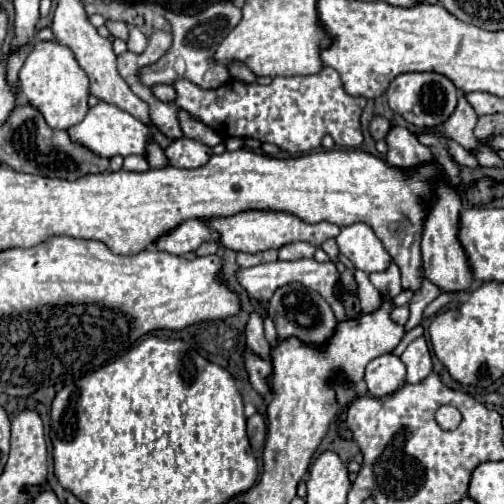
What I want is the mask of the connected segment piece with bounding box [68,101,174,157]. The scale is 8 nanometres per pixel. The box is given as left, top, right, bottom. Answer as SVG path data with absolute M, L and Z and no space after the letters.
M98 103L96 107L92 107L88 111L88 115L84 117L82 123L74 125L68 129L72 141L78 141L82 145L86 145L88 149L92 149L96 155L102 155L102 157L114 157L114 155L122 155L122 157L128 157L128 155L146 155L148 153L148 145L152 141L156 141L162 149L166 149L174 139L170 137L164 137L164 133L160 133L160 129L156 129L156 125L152 123L142 123L140 119L132 117L130 113L118 109L116 105L110 105L110 103Z

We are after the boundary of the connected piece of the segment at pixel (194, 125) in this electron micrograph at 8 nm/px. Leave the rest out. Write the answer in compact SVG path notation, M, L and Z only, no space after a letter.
M184 109L178 111L178 121L180 121L182 133L184 133L188 139L202 141L202 143L206 143L206 145L210 145L210 147L214 147L214 145L218 145L218 143L222 141L222 137L220 137L214 129L210 129L208 125L204 125L202 121L198 121L196 117L192 117L192 115L190 115L188 111L184 111Z

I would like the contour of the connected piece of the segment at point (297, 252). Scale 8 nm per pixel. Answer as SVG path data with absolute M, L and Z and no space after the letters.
M290 243L278 251L278 257L282 261L296 261L296 259L304 259L304 257L314 257L314 251L316 251L316 247L310 243Z

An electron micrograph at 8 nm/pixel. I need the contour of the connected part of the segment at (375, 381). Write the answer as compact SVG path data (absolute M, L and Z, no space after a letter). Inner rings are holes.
M394 353L380 355L368 363L364 381L366 381L372 397L392 395L406 381L404 363Z

